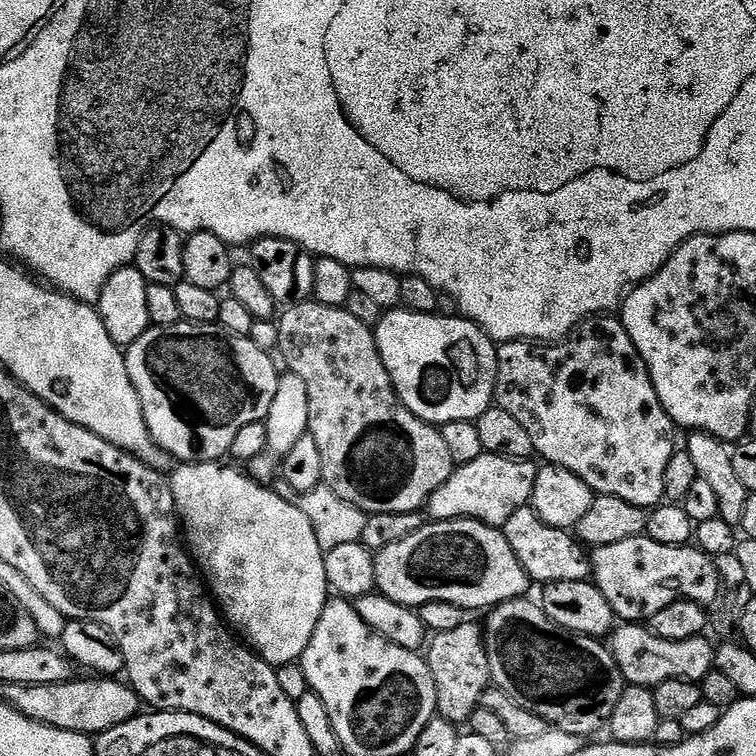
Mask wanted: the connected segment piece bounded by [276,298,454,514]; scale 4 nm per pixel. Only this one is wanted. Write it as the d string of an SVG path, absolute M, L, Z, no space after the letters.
M309 298L301 302L301 304L289 304L287 307L283 309L279 313L278 321L280 320L280 329L276 332L276 340L280 343L280 356L279 359L282 361L284 359L284 364L289 373L291 375L297 376L298 378L302 378L302 382L306 385L306 398L308 399L308 405L310 406L310 414L308 415L308 435L314 438L315 444L318 446L319 452L322 453L322 474L324 475L324 483L323 487L329 488L330 490L334 490L334 494L338 494L338 498L342 498L346 502L350 502L350 506L354 506L358 510L362 510L363 512L369 514L406 514L407 512L420 512L421 509L427 505L429 498L434 494L434 490L438 490L438 486L442 486L442 482L446 482L449 480L454 471L454 465L452 459L450 458L450 450L446 447L446 438L442 438L442 434L440 433L440 428L435 424L427 424L424 420L418 419L414 413L407 408L406 405L396 396L396 391L394 390L394 386L392 385L392 379L390 378L390 374L386 370L386 366L382 362L382 354L378 350L378 346L376 345L376 333L373 331L371 327L367 328L366 325L363 324L362 321L359 320L358 317L355 316L354 313L348 312L349 309L347 307L339 308L338 306L326 306L325 304L319 304L315 298Z

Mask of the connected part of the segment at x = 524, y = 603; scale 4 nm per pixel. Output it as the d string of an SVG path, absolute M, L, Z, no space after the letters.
M532 598L507 600L498 604L487 613L488 621L483 621L482 631L484 645L488 655L488 665L492 675L491 683L502 689L522 710L530 710L541 716L545 725L555 731L574 736L592 738L595 732L604 732L608 719L614 714L614 706L618 706L618 698L622 698L625 690L624 675L618 670L618 662L614 662L611 651L604 648L599 639L590 636L575 637L564 631L545 614L543 607Z

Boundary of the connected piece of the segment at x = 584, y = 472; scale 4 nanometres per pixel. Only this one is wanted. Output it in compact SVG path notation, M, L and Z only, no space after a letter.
M601 314L586 319L569 336L553 343L551 346L541 346L539 343L526 340L510 340L501 343L496 349L496 394L494 404L495 407L506 410L506 414L518 418L518 422L522 422L526 434L530 434L530 442L534 442L536 447L535 455L537 457L541 456L541 461L570 470L570 474L582 478L582 482L586 482L586 486L590 486L596 496L622 498L622 502L630 502L639 508L651 510L664 500L666 462L670 462L674 451L674 445L672 445L674 425L654 390L654 382L650 378L648 367L644 365L644 359L638 354L630 334L619 319L611 320L612 318L611 315Z

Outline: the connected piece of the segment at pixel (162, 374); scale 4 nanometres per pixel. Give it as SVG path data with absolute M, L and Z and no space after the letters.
M181 322L165 328L155 326L148 328L146 334L142 334L142 338L138 338L138 342L134 342L126 350L124 361L130 374L130 382L140 399L142 414L146 418L146 426L150 430L152 441L163 452L167 452L173 461L186 464L210 464L223 461L225 459L223 456L227 457L231 453L232 443L234 442L234 437L238 434L238 430L243 430L245 426L250 426L250 422L263 422L268 419L270 402L274 402L274 394L278 394L278 382L280 381L281 373L276 372L277 361L275 359L272 361L254 341L255 339L247 336L232 336L229 332L225 332L216 326Z

